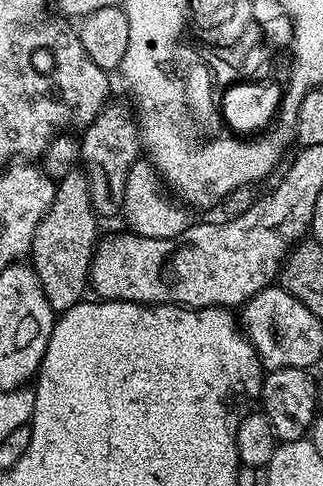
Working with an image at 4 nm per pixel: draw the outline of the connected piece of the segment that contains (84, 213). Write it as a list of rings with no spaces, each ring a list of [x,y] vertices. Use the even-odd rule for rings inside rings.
[[[71,170],[56,182],[54,200],[34,232],[30,251],[31,268],[53,312],[76,306],[89,289],[92,255],[98,245],[96,222],[98,216],[92,211],[84,171]]]

